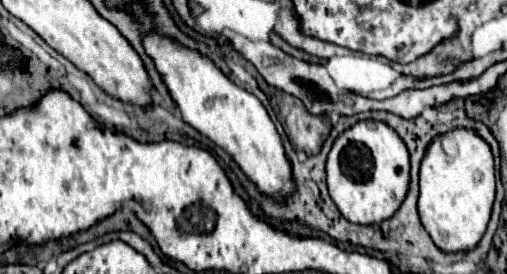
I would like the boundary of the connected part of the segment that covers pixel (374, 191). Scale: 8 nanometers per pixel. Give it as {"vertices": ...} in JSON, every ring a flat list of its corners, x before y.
{"vertices":[[359,120,337,136,327,156,329,196,339,212,355,224,375,224,391,218,409,188,409,152,385,122]]}

